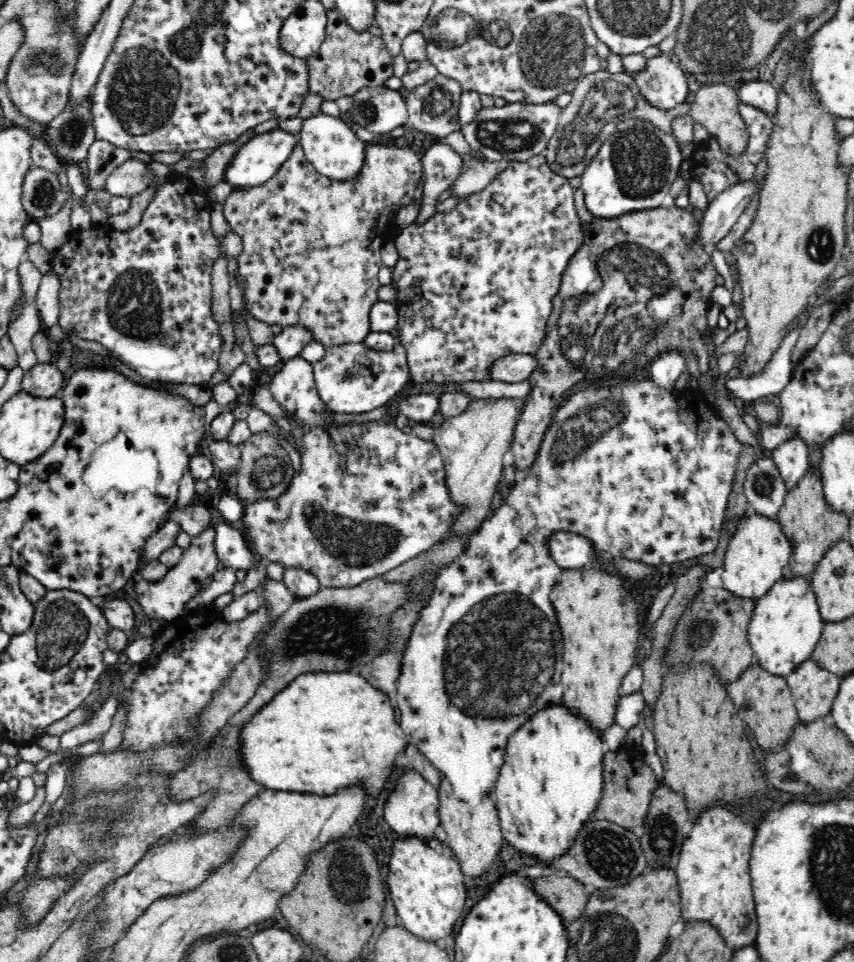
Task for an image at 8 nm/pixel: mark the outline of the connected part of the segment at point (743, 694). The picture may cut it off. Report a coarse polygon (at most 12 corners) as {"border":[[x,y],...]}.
{"border":[[760,663],[727,684],[758,745],[776,752],[799,723],[783,676]]}

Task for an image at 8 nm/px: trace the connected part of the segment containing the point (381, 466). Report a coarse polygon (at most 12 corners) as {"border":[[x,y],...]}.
{"border":[[313,364],[269,385],[304,445],[256,552],[353,587],[422,555],[459,511],[436,445],[329,426]]}

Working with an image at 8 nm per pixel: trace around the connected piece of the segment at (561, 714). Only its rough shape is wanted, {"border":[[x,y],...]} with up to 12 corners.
{"border":[[558,701],[506,741],[503,838],[546,863],[604,784],[601,732]]}

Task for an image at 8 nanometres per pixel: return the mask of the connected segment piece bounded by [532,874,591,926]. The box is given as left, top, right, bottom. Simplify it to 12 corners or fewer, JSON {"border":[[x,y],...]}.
{"border":[[568,874],[532,878],[566,926],[585,915],[589,886]]}

